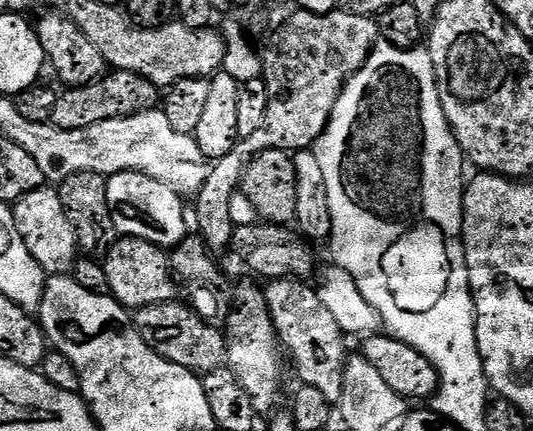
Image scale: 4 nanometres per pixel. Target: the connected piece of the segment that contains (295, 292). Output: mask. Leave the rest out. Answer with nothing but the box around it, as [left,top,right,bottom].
[264,279,347,405]

